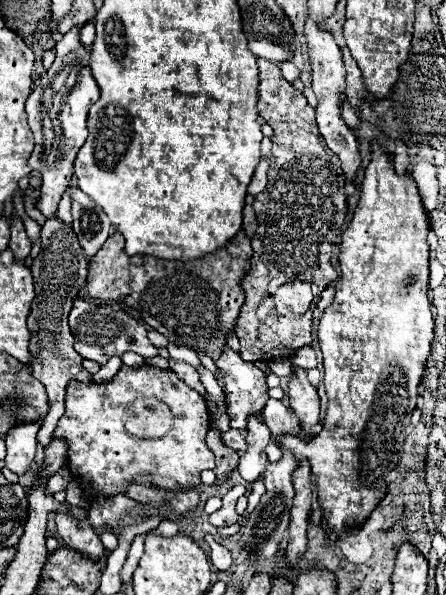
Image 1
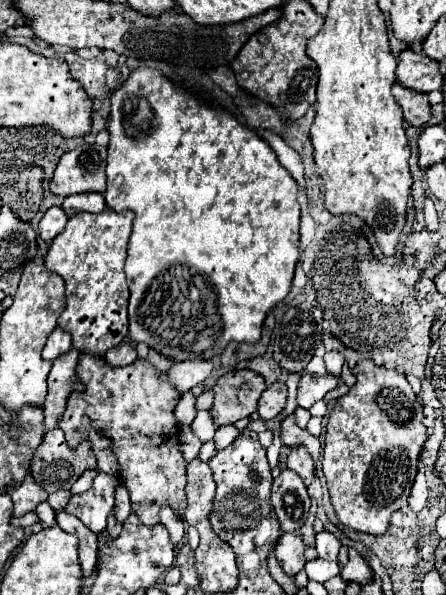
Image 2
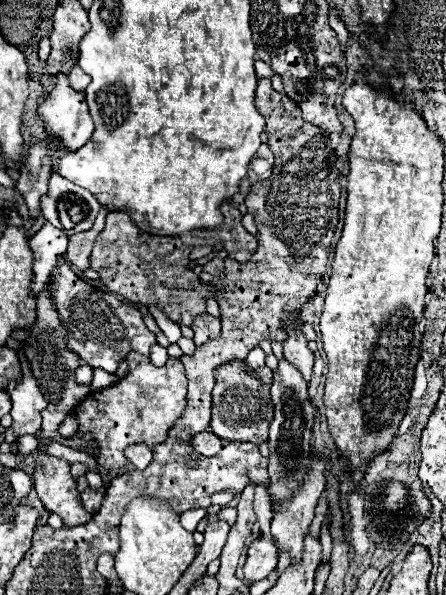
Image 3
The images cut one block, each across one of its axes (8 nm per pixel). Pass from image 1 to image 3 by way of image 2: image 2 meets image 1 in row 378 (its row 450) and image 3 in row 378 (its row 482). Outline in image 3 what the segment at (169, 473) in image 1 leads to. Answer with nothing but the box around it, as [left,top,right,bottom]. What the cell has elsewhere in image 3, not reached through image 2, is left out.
[76,352,186,470]

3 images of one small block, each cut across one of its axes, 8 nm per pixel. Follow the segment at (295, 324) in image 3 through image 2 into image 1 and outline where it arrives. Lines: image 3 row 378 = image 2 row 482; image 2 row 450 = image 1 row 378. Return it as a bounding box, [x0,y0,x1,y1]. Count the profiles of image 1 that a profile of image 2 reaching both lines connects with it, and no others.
[288,368,320,432]

